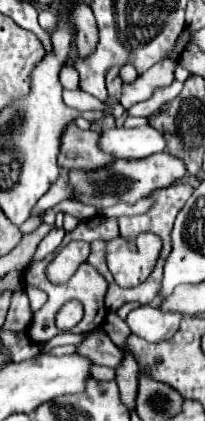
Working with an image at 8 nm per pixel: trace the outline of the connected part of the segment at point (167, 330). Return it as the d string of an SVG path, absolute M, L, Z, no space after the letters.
M141 305L127 315L127 325L133 333L139 333L141 339L147 341L163 341L171 339L179 331L183 315L179 313L163 313L157 305Z

